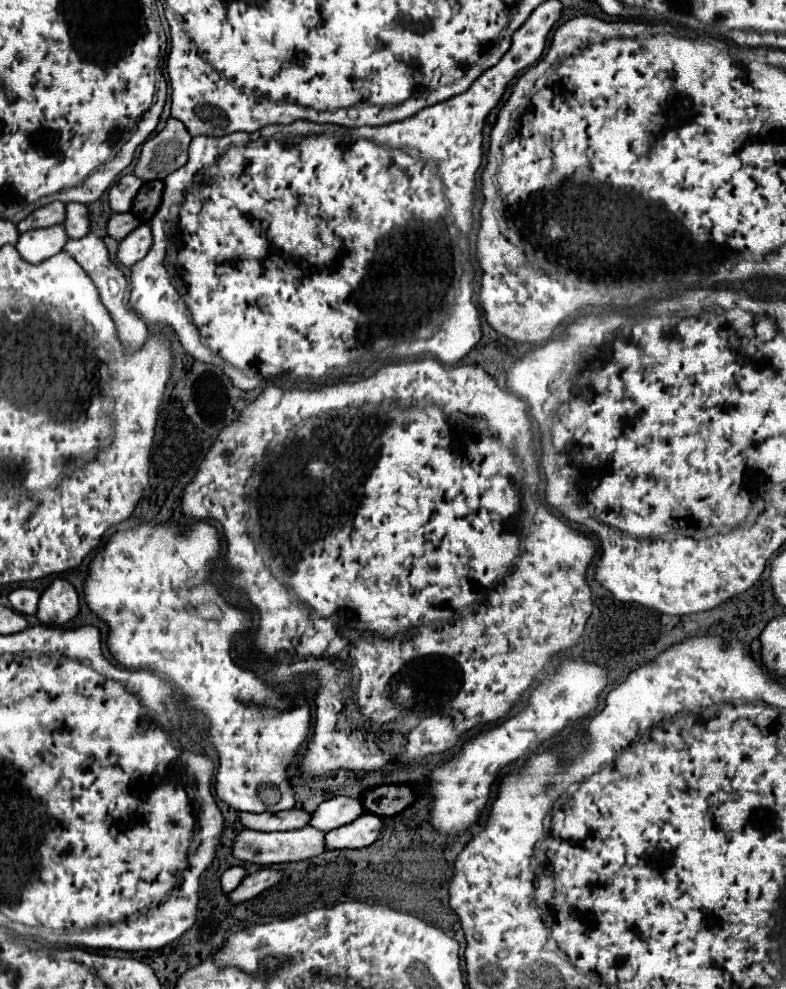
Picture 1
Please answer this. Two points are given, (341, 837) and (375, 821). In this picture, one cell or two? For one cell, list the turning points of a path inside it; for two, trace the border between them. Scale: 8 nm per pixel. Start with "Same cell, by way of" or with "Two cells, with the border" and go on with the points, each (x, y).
Same cell, by way of (358, 828)

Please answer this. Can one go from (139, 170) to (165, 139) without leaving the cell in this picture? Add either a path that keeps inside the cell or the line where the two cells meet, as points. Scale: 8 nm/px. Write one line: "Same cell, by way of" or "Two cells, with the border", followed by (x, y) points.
Same cell, by way of (147, 154)

